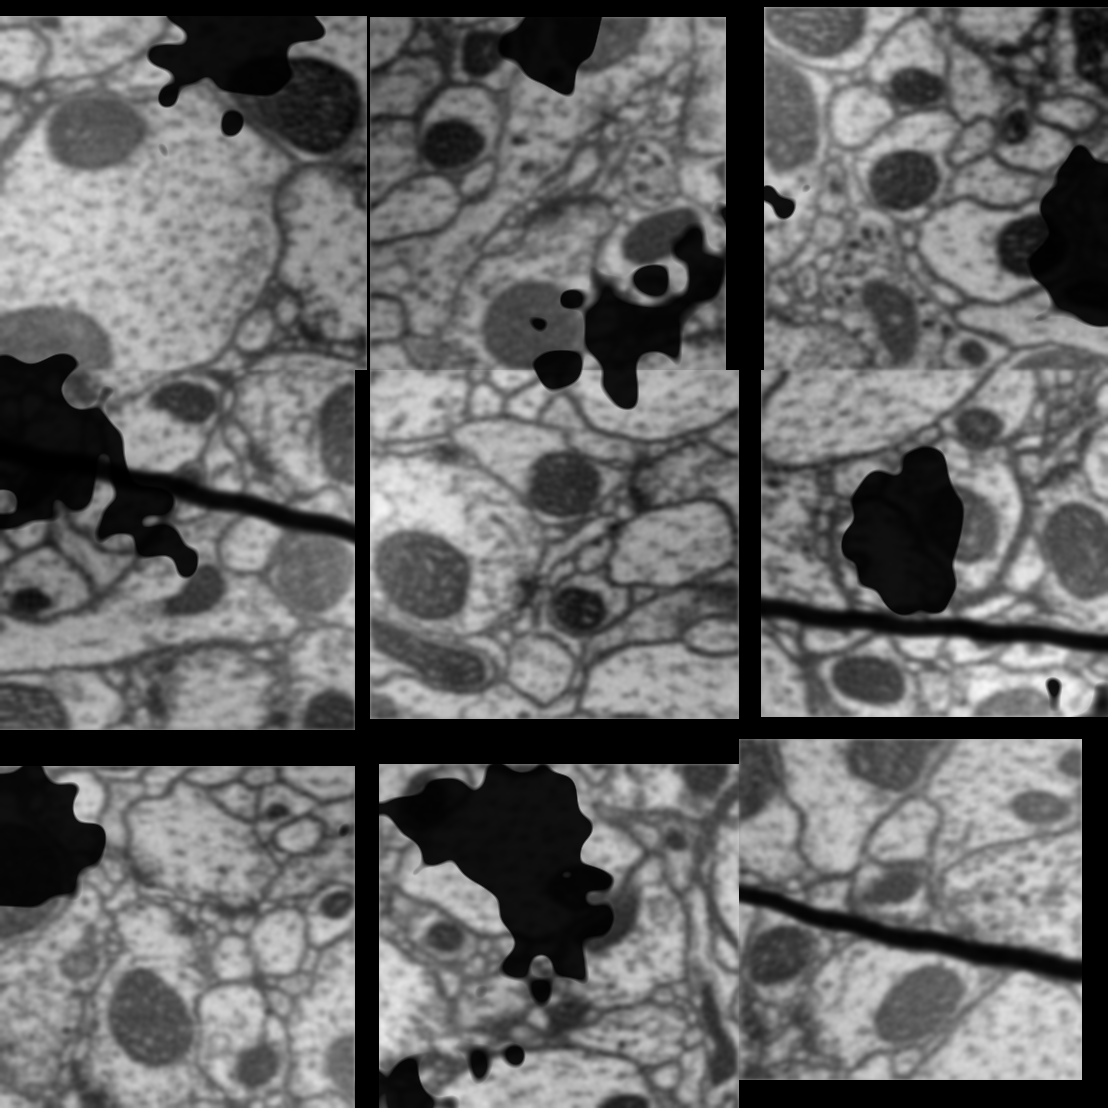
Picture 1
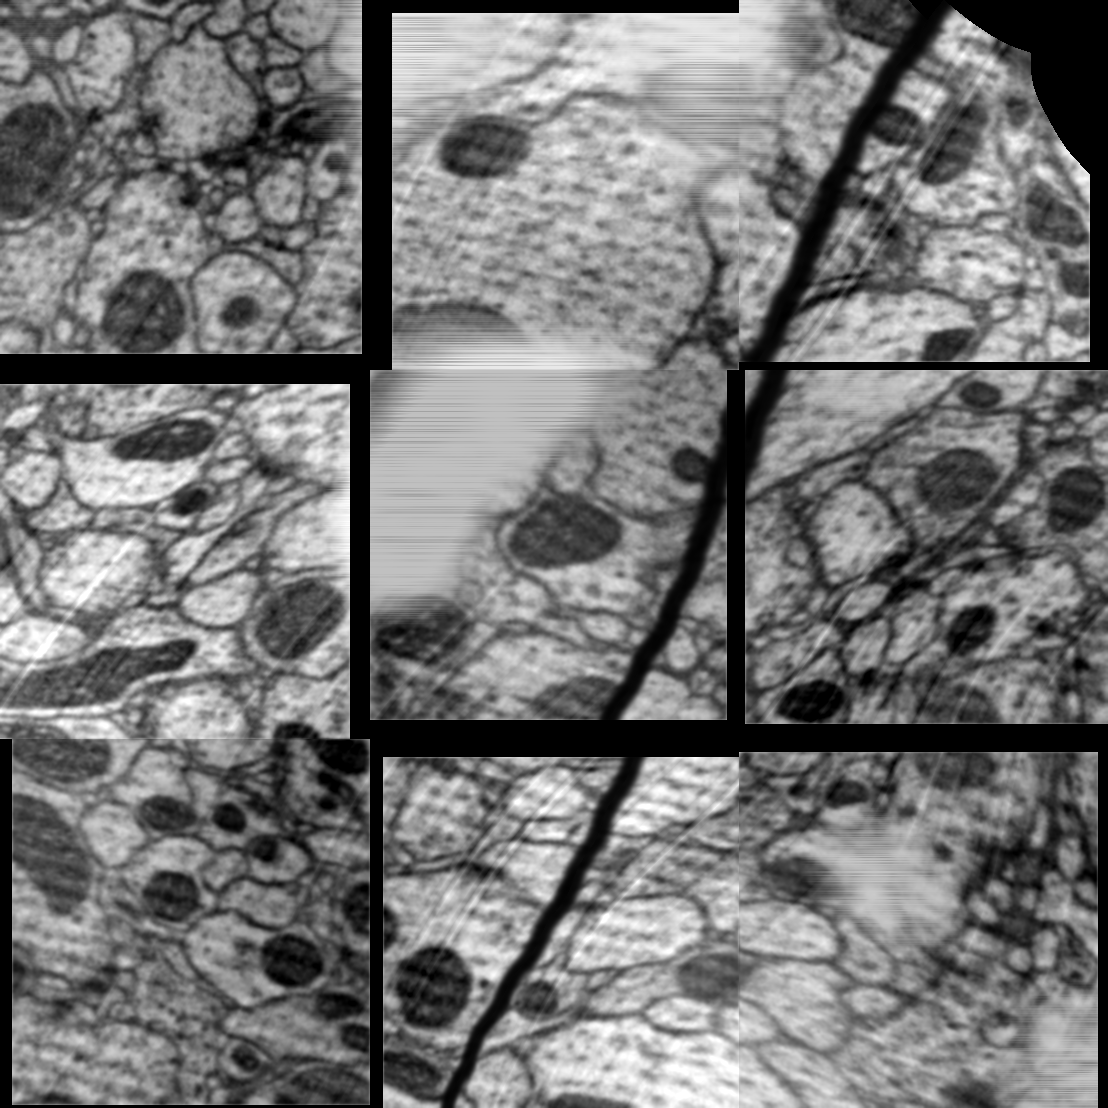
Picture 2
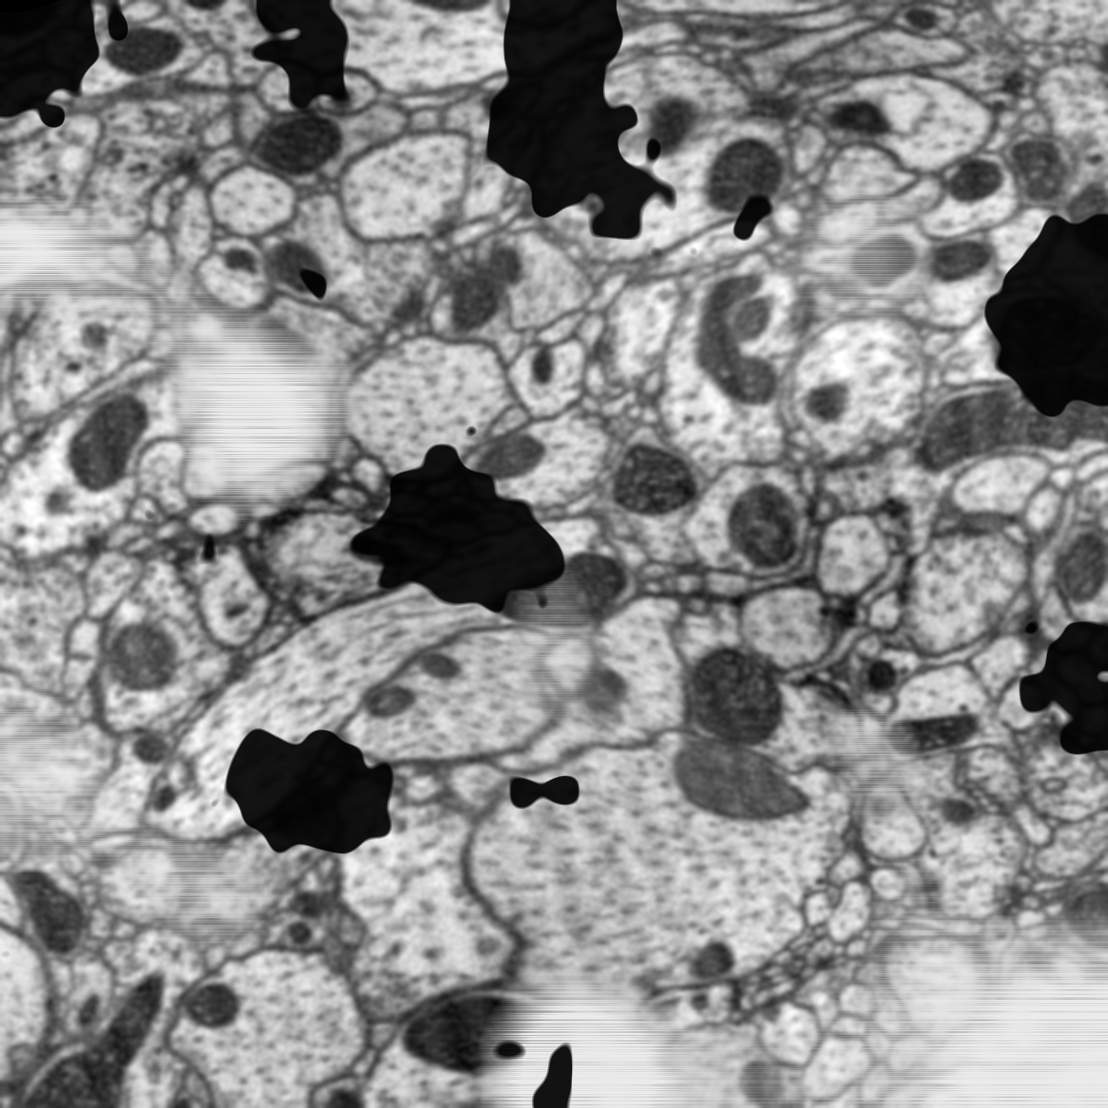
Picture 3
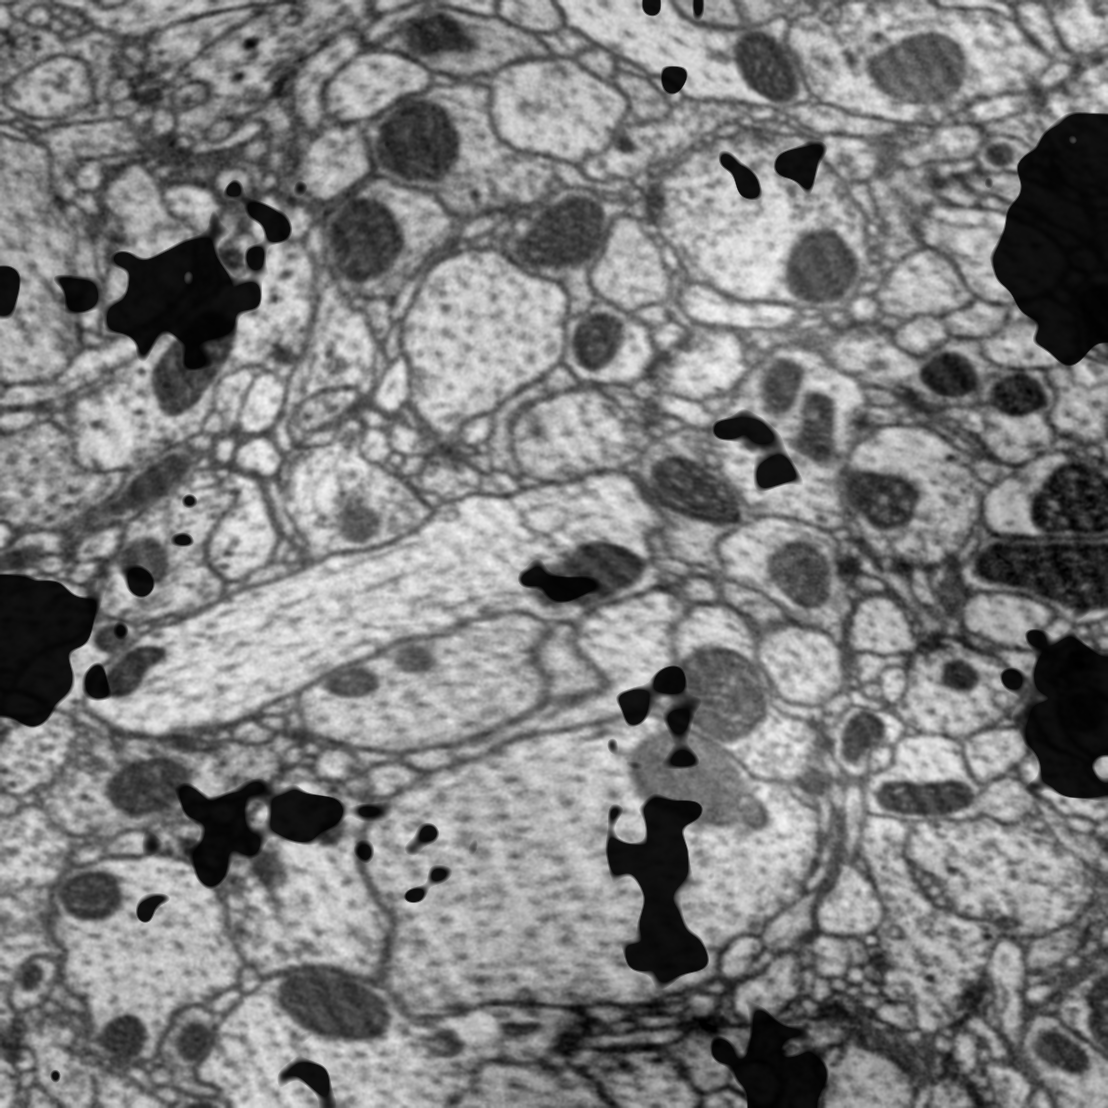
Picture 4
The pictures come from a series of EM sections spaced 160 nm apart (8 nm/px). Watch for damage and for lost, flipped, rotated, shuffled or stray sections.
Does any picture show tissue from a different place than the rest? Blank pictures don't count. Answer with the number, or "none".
none

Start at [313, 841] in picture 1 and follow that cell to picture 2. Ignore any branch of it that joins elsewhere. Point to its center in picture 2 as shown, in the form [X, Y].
[282, 89]

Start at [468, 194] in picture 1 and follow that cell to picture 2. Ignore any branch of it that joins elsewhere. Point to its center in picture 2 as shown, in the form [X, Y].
[868, 959]

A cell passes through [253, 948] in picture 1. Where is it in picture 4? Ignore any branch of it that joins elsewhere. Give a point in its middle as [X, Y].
[759, 997]

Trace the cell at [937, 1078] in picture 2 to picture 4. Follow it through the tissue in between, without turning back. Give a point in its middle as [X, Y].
[249, 60]

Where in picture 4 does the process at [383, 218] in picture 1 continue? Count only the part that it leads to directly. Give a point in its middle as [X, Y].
[364, 87]

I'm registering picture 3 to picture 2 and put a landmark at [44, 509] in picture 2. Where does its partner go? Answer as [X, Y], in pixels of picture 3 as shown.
[1008, 667]

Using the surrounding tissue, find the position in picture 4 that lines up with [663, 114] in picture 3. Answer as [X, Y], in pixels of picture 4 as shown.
[772, 181]

